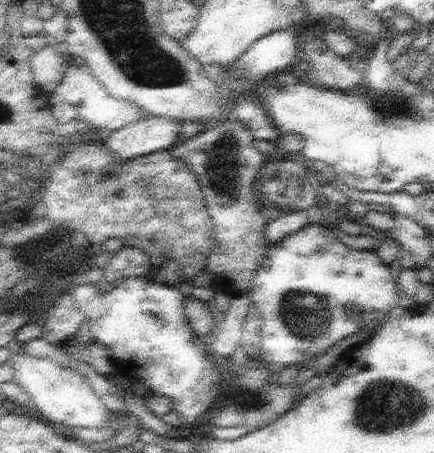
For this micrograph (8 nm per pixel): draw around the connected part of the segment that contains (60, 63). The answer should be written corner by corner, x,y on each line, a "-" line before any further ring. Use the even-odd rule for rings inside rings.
47,45
37,51
31,59
33,80
47,94
54,92
68,69
70,58
67,53
58,52
55,46

